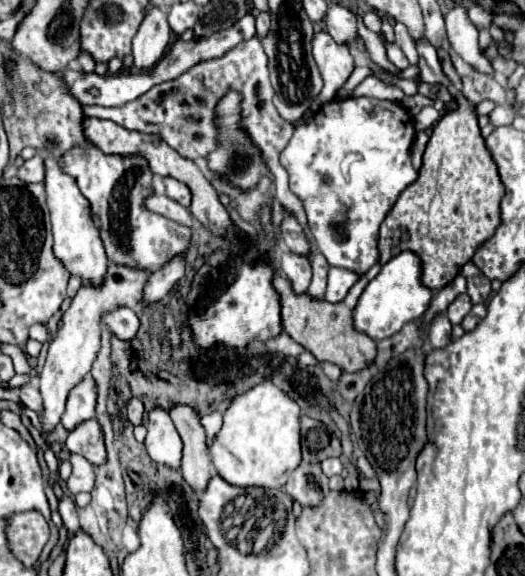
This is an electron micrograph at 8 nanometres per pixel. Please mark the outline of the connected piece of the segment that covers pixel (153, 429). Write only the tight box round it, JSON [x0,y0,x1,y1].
[144,406,182,468]

